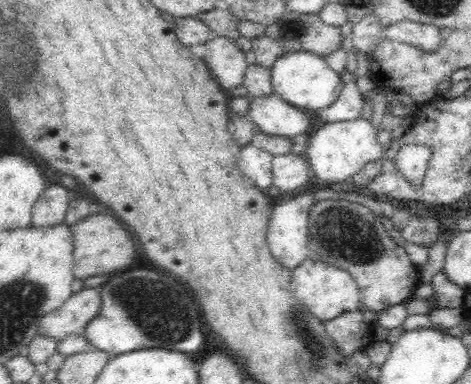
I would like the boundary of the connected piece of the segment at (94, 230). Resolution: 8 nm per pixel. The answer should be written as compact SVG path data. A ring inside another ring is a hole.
M112 213L89 215L69 228L72 234L74 279L85 280L94 275L118 273L138 259L136 239Z

